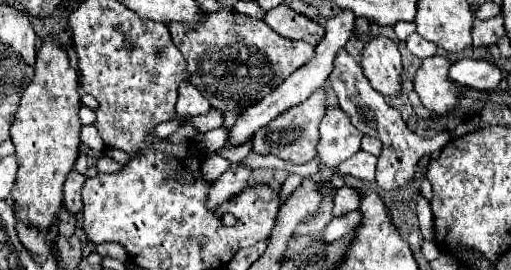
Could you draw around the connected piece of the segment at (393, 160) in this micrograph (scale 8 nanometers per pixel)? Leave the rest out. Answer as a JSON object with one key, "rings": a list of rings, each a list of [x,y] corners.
{"rings":[[[341,49],[335,57],[335,69],[329,75],[331,87],[337,93],[339,99],[339,107],[351,117],[351,123],[363,131],[369,137],[379,137],[383,141],[383,151],[379,155],[379,163],[377,163],[377,185],[385,191],[397,189],[397,187],[407,187],[413,181],[417,181],[421,169],[419,169],[419,161],[425,155],[431,155],[435,151],[441,151],[451,135],[447,131],[441,131],[433,137],[427,135],[417,135],[413,133],[407,123],[401,119],[401,113],[391,107],[385,97],[381,97],[381,93],[377,93],[373,89],[373,85],[369,85],[369,79],[363,75],[361,65],[345,51]]]}

